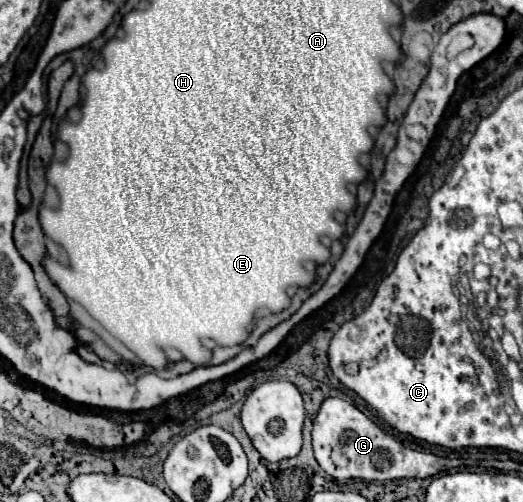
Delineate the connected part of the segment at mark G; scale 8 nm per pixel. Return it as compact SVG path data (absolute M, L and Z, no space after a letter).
M328 397L320 405L320 411L314 417L312 427L312 447L318 465L332 475L340 485L350 479L361 479L367 482L394 479L426 478L438 475L444 469L455 467L454 460L440 457L404 446L394 437L386 435L376 423L372 423L360 409L352 403L346 403L338 397Z

